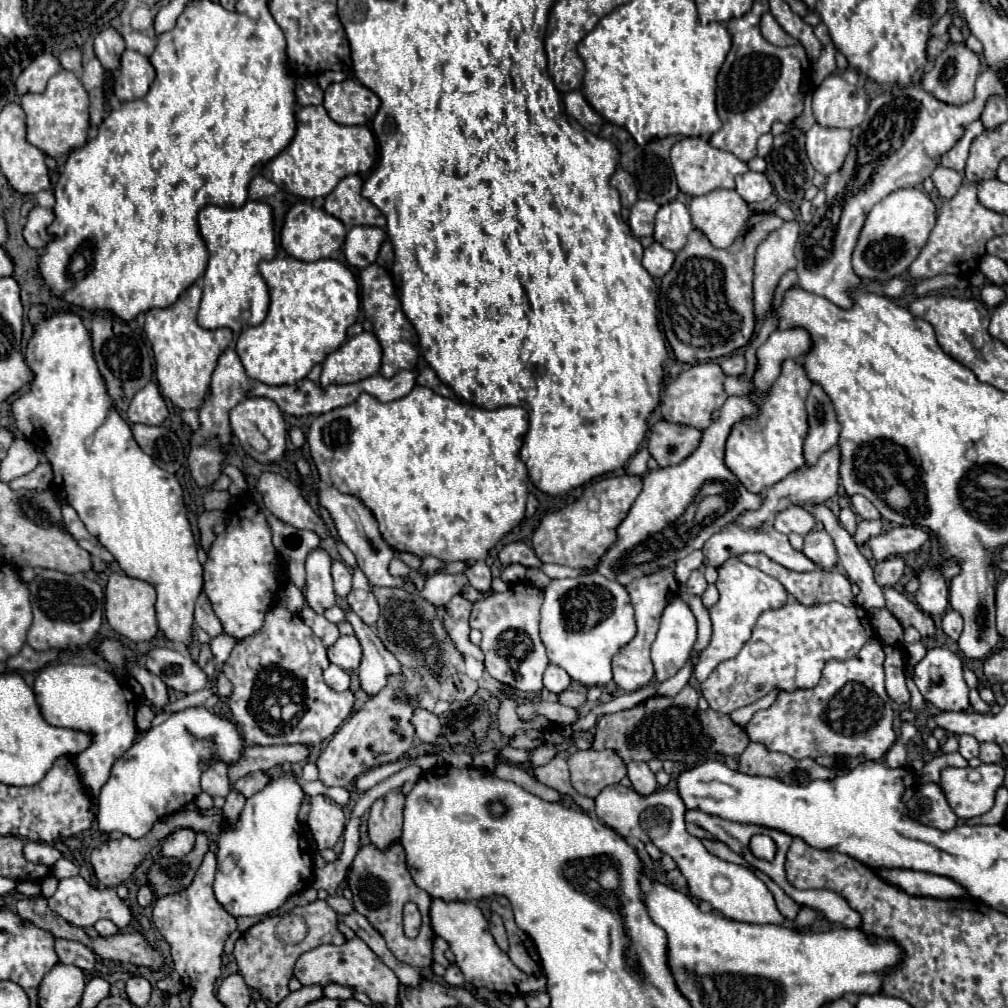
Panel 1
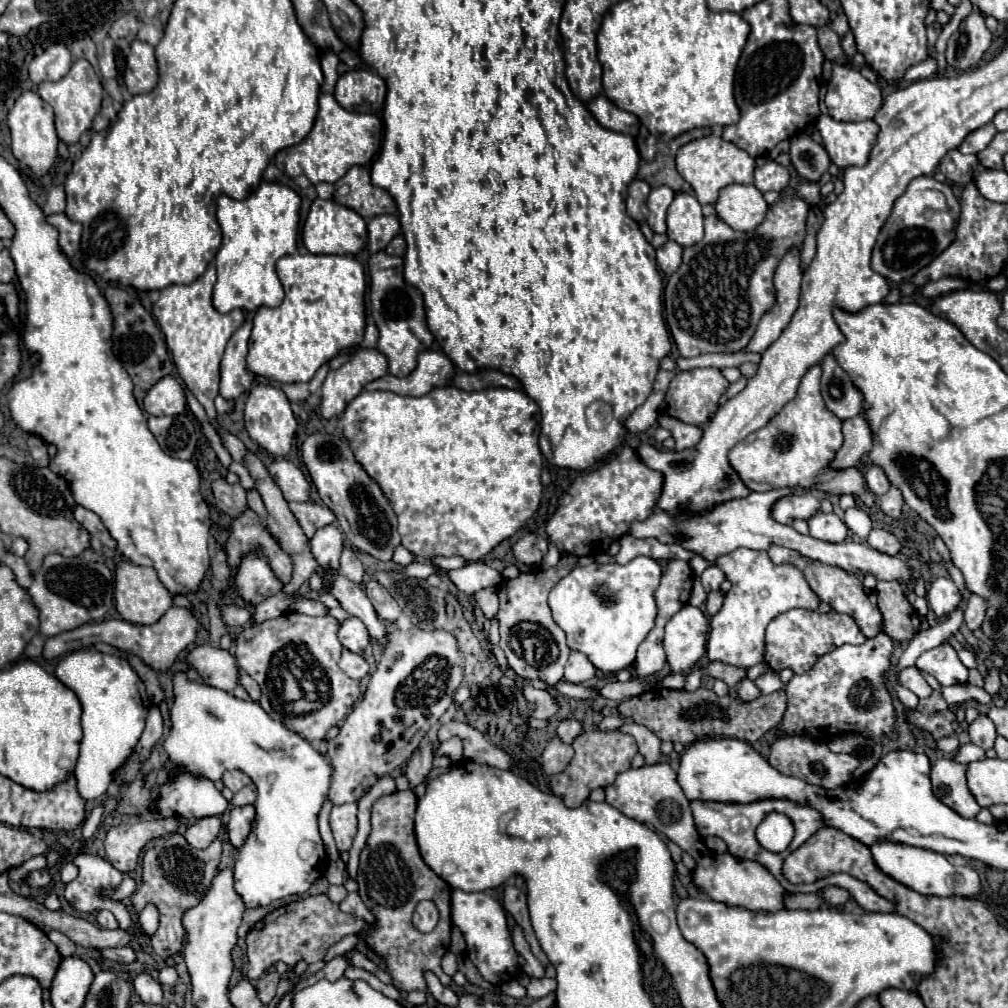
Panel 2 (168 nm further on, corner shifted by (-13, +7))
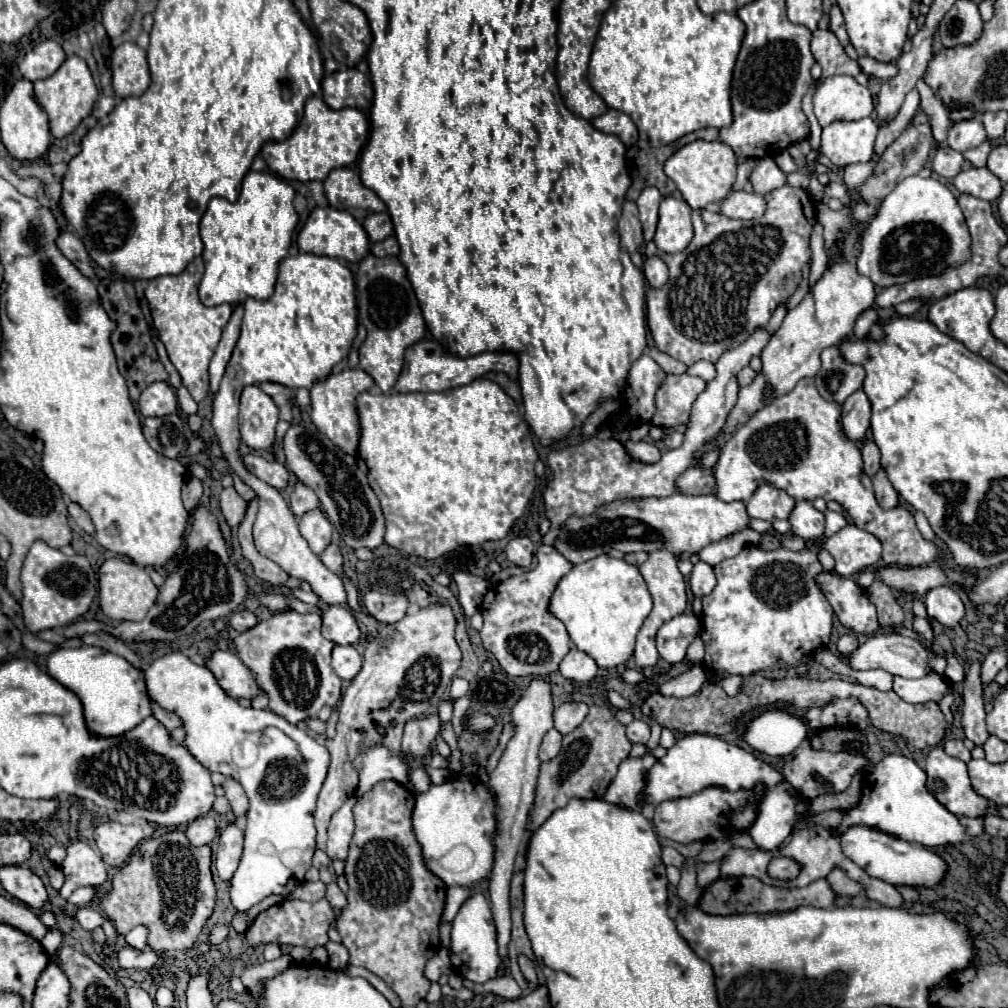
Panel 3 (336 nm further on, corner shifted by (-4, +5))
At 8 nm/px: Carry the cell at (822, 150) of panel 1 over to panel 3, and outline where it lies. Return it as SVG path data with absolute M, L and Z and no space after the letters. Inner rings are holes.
M872 118L856 122L832 122L822 130L820 152L830 158L834 166L848 166L868 162L874 154L878 124Z

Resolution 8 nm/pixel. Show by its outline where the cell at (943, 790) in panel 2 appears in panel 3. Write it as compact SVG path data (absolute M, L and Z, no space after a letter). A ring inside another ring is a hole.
M936 746L930 750L930 754L926 756L926 766L924 766L924 772L928 776L928 790L936 796L936 800L940 804L944 804L952 814L956 816L970 816L970 818L976 818L976 816L984 816L986 814L986 808L988 808L988 800L980 794L976 794L972 790L972 782L970 782L970 776L968 776L968 766L958 760L958 758L952 758L948 756L942 746Z

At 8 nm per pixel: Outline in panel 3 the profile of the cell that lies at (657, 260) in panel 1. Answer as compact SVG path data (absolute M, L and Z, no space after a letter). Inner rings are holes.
M660 256L646 258L642 272L644 272L644 278L650 284L650 288L662 288L664 282L668 280L668 266L664 264L664 260Z

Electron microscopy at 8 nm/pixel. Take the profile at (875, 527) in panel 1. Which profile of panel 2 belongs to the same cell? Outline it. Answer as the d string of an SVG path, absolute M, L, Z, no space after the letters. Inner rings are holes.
M891 488L885 496L879 498L879 508L885 516L897 520L901 516L901 508L903 508L903 498L901 492L897 492L897 488Z

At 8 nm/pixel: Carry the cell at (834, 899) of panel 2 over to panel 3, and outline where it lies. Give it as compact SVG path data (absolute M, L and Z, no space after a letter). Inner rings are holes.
M838 866L828 874L828 882L832 884L832 888L838 896L856 896L864 890L856 880L848 878L848 874Z

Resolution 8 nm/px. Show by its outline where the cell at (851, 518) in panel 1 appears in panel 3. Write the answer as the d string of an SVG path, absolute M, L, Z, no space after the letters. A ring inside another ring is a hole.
M824 512L826 516L826 528L820 538L808 540L804 550L794 552L788 548L778 548L778 550L762 550L758 546L744 546L738 556L722 560L716 564L716 578L718 584L712 590L712 594L702 598L702 642L706 646L706 656L704 656L704 666L710 672L730 672L738 676L748 676L766 668L786 668L800 664L804 658L814 654L818 648L826 646L830 642L830 632L832 632L832 618L834 610L828 604L826 596L822 594L816 576L824 572L818 552L820 552L820 542L836 534L840 528L844 528L848 522L842 514L838 512ZM772 658L784 658L784 662L778 662L780 666L772 666Z

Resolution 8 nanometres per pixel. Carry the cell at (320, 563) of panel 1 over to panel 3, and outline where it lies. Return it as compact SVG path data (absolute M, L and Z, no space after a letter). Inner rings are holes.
M320 508L308 510L304 516L300 516L298 526L300 526L300 534L306 538L310 550L314 554L320 554L324 550L324 546L328 546L328 542L332 540L334 526Z

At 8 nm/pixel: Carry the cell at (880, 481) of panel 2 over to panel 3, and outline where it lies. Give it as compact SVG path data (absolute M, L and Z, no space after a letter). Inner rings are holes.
M866 438L862 444L862 458L864 458L864 472L868 476L874 476L876 470L880 470L880 450L874 444L872 438Z

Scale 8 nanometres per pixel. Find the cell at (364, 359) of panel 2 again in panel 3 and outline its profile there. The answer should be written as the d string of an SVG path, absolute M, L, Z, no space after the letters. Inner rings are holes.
M354 368L354 370L342 370L340 374L330 376L326 382L314 384L314 388L310 390L314 426L350 456L356 456L358 442L360 442L360 418L356 410L356 398L360 392L368 390L372 384L374 380L364 370Z

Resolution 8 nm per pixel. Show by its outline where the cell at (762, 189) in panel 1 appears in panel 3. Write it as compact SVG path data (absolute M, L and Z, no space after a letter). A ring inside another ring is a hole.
M762 158L758 166L752 170L750 182L754 186L754 192L764 196L776 188L782 188L786 184L786 174L776 166L772 158Z

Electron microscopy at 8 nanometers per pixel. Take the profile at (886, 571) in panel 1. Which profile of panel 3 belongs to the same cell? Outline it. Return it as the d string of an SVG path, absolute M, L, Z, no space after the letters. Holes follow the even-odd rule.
M874 580L872 586L866 590L868 592L868 598L870 602L876 606L878 610L878 622L880 626L900 626L902 620L904 620L904 610L902 606L898 604L892 588L888 588L882 580Z

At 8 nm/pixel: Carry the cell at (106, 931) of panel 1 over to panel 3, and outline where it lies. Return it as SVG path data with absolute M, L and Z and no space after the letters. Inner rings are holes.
M86 906L86 908L78 908L74 918L80 922L80 926L82 926L84 930L94 930L94 928L102 926L102 922L104 922L104 916L102 916L98 910L90 908L90 906Z

